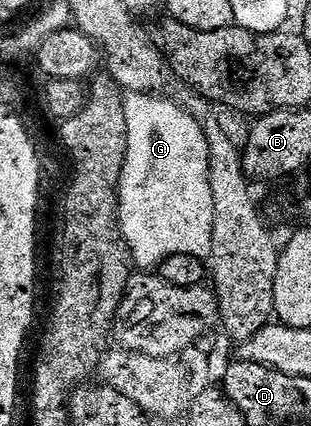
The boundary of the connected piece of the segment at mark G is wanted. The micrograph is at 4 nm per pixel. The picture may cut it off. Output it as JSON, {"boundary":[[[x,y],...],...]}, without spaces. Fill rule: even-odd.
{"boundary":[[[158,93],[125,96],[124,117],[128,121],[128,153],[118,186],[118,224],[130,246],[133,266],[154,269],[176,253],[210,259],[213,233],[213,193],[209,179],[209,145],[201,123],[189,110],[177,107]]]}

